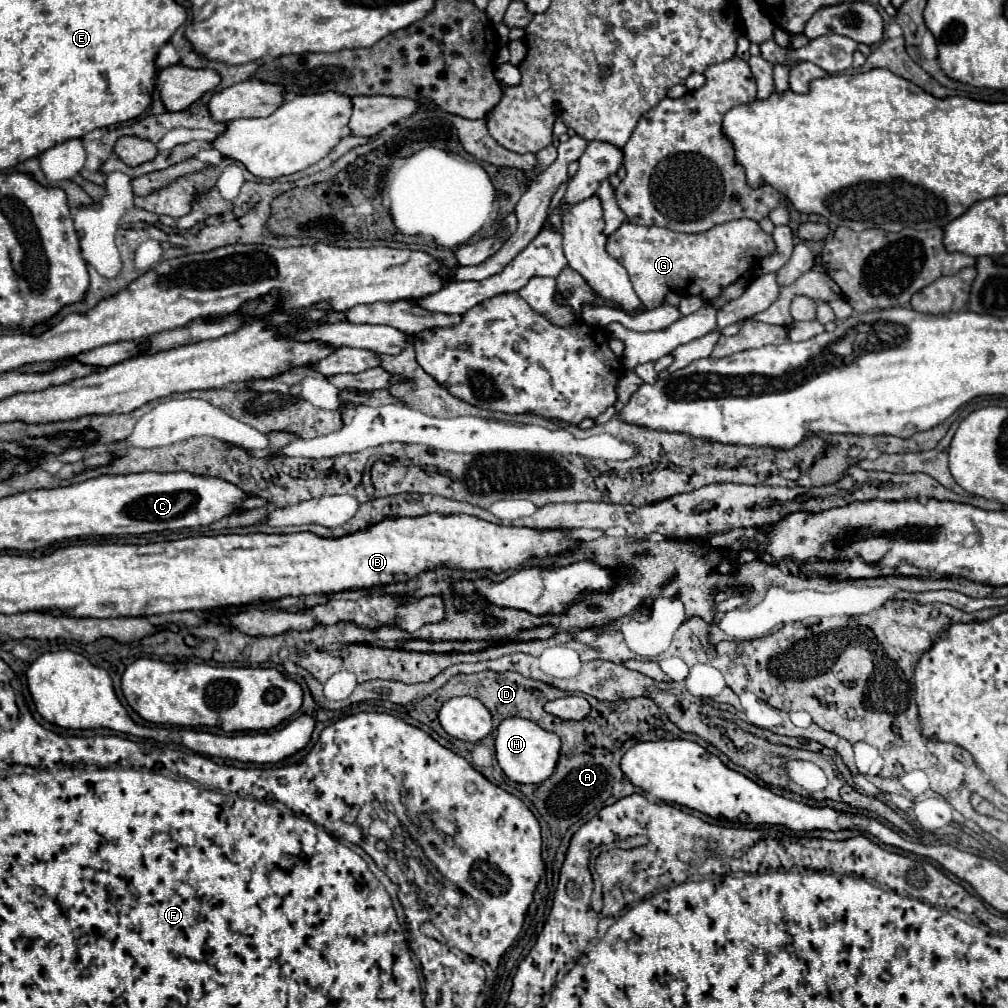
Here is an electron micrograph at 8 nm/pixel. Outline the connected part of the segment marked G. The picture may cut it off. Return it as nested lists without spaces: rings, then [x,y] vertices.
[[[748,218],[730,220],[700,234],[682,234],[660,226],[624,222],[608,236],[606,252],[626,268],[644,308],[654,310],[664,302],[668,292],[676,292],[678,296],[702,296],[708,302],[718,298],[726,286],[754,270],[760,260],[772,256],[776,244],[756,220]]]

